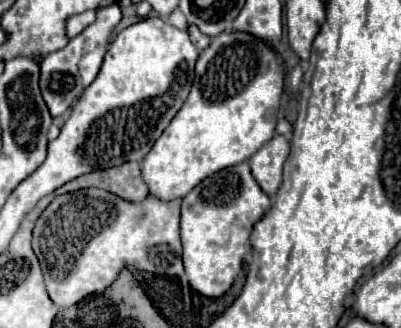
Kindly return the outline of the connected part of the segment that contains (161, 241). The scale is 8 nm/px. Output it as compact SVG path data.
M80 189L66 193L56 197L36 221L32 247L44 271L46 291L60 309L68 309L88 295L102 293L108 285L112 285L124 267L136 267L156 275L184 277L180 245L180 199L158 201L154 197L146 197L142 203L130 203L104 189Z

